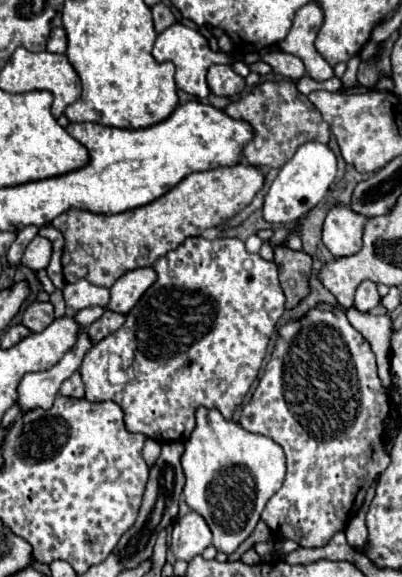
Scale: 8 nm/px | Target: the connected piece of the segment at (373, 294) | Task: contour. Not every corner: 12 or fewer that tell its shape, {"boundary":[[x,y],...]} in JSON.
{"boundary":[[366,279],[356,289],[354,305],[368,313],[380,303],[376,283]]}

